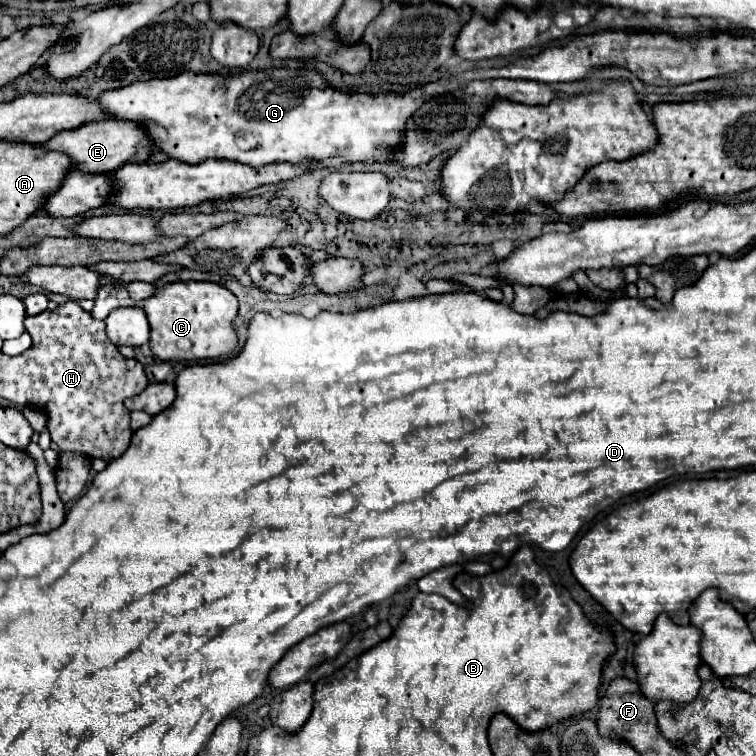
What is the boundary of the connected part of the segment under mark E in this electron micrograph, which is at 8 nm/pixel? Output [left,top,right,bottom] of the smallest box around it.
[41,120,151,174]

